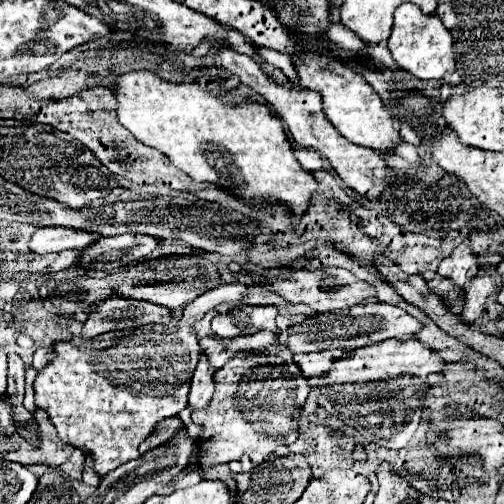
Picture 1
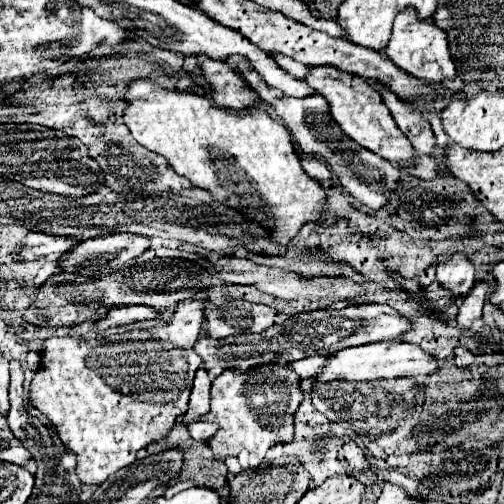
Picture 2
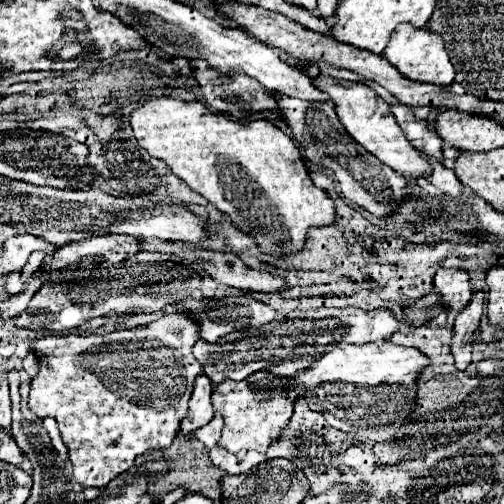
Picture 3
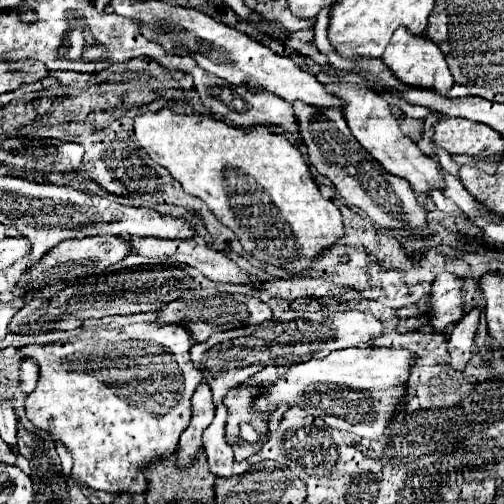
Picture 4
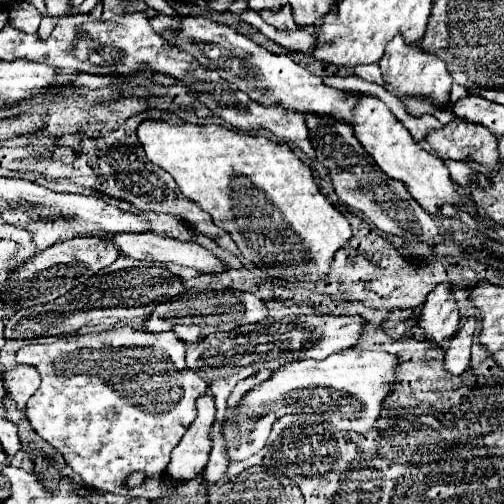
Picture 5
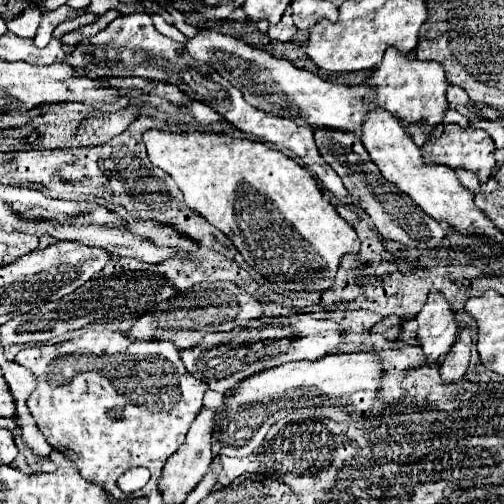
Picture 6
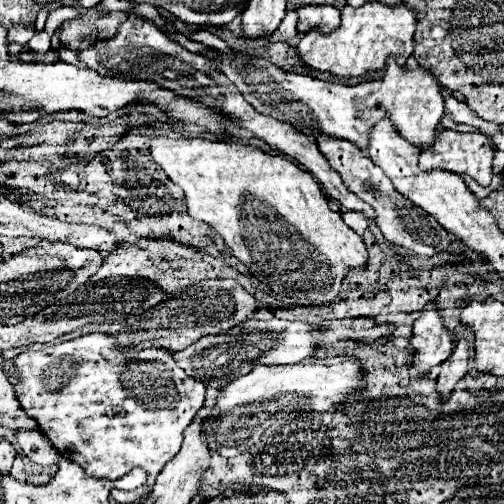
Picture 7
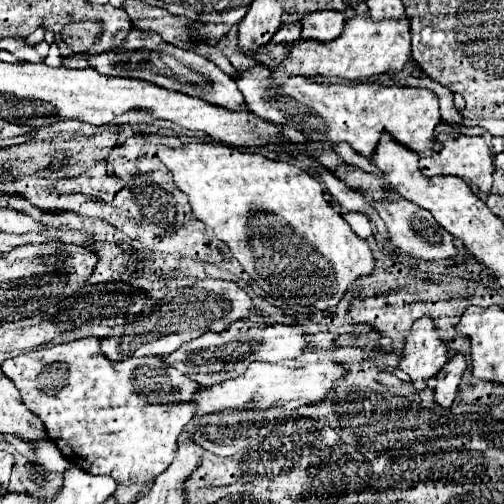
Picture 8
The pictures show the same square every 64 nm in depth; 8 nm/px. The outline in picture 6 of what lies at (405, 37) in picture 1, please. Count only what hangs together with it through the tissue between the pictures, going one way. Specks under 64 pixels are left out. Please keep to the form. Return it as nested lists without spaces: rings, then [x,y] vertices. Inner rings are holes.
[[[200,30],[200,34],[196,38],[188,40],[186,50],[190,52],[192,58],[208,62],[216,72],[220,72],[220,76],[230,80],[232,86],[238,88],[246,96],[244,100],[248,100],[248,104],[252,104],[254,108],[258,108],[262,112],[268,112],[268,114],[274,114],[274,116],[284,116],[284,118],[296,118],[298,116],[300,120],[304,120],[312,128],[330,128],[330,130],[352,132],[360,138],[360,128],[366,122],[368,112],[372,112],[376,108],[384,108],[390,114],[394,114],[402,122],[404,128],[408,128],[412,124],[418,124],[418,122],[434,128],[442,122],[444,112],[448,108],[448,100],[446,100],[448,82],[444,80],[444,70],[440,68],[440,64],[422,62],[418,58],[410,58],[410,54],[402,56],[400,52],[396,52],[396,48],[388,48],[380,68],[372,74],[372,78],[366,78],[358,86],[346,86],[342,82],[326,82],[326,80],[314,76],[312,72],[294,68],[288,60],[274,58],[264,50],[256,50],[256,48],[252,48],[252,46],[232,38],[232,36],[220,34],[216,30]]]

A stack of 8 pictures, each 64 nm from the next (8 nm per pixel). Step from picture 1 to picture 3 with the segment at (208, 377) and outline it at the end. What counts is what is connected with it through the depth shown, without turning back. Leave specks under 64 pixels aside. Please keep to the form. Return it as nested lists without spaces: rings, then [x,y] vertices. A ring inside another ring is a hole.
[[[202,374],[196,378],[196,386],[190,398],[190,412],[182,424],[184,436],[194,436],[198,428],[202,428],[214,418],[214,406],[210,402],[210,396],[212,396],[212,382],[208,376]]]

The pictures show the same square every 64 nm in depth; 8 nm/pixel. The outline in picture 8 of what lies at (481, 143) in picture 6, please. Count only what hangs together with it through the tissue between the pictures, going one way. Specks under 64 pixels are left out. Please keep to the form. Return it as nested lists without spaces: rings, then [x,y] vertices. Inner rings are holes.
[[[438,134],[434,148],[432,148],[432,156],[428,158],[420,158],[420,170],[426,178],[432,176],[460,176],[466,182],[476,184],[482,192],[490,192],[492,186],[492,172],[494,172],[494,164],[492,164],[492,156],[490,150],[484,142],[482,136],[464,136],[464,134]]]

